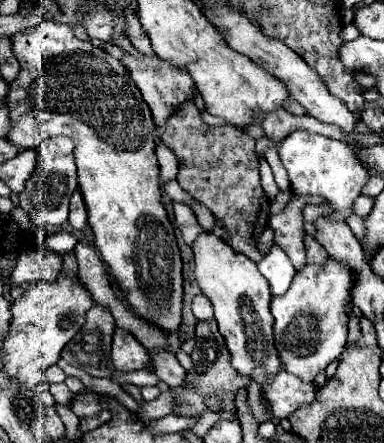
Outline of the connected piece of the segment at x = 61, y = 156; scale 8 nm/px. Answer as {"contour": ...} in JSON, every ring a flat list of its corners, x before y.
{"contour":[[52,137,38,147,38,167,28,179,24,191,18,195,18,207,26,211,34,227,56,227,68,219,68,203,74,189,78,187,72,149,74,143,68,137]]}

